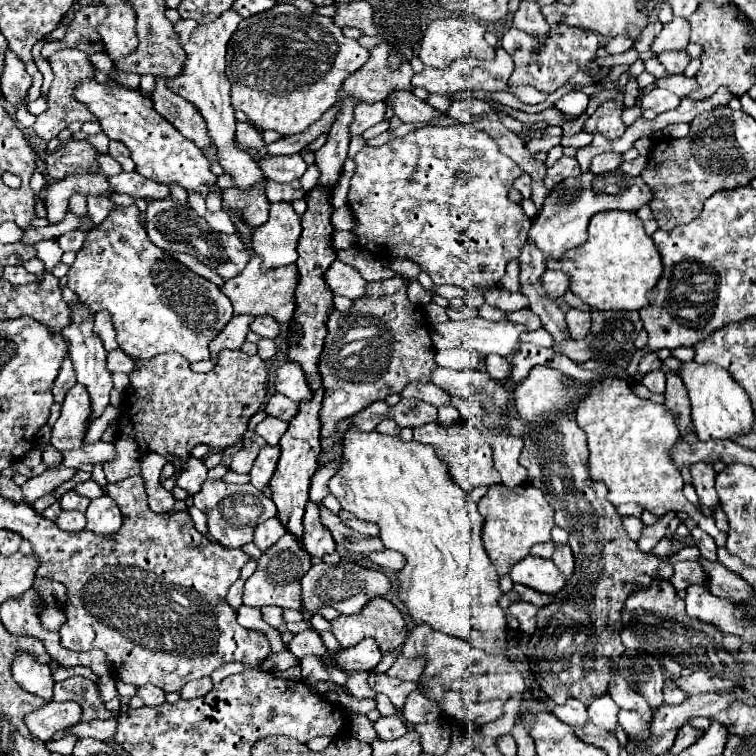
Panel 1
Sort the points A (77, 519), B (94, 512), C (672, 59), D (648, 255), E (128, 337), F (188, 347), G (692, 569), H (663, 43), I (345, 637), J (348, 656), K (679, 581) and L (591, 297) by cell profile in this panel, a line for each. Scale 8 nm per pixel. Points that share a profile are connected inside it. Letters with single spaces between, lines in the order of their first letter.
A
B
C
D L
E F
G K
H
I
J

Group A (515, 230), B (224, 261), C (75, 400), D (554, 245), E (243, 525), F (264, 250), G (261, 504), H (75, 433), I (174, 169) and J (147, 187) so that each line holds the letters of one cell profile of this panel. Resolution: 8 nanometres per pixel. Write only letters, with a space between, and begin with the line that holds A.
A
B
C H
D
E G
F
I
J

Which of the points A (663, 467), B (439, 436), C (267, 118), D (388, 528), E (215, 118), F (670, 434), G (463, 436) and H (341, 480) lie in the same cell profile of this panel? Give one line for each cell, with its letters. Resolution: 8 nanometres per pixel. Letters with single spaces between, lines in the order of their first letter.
A F
B G
C
D H
E

